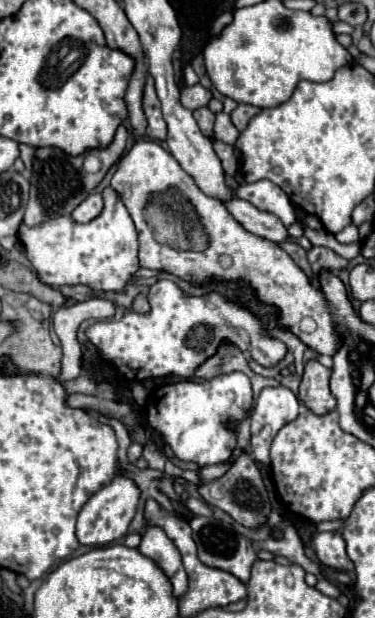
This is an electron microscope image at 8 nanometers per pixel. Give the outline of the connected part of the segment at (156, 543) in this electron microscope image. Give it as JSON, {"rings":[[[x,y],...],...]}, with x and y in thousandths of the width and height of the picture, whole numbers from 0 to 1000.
{"rings":[[[392,853],[365,892],[376,898],[408,905],[424,914],[424,921],[451,937],[467,966],[483,966],[499,956],[499,927],[488,921],[477,892],[467,888],[461,875],[440,866],[435,856]]]}

